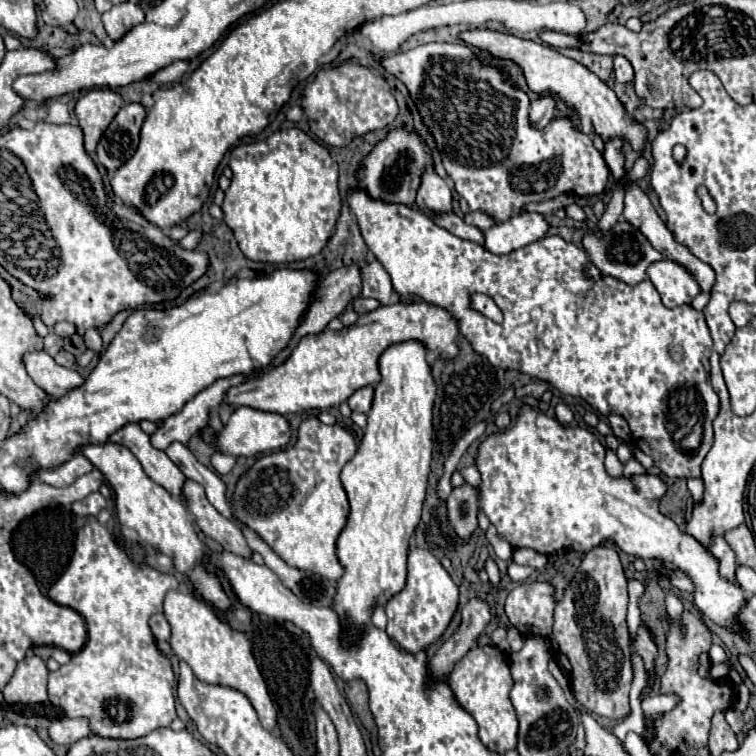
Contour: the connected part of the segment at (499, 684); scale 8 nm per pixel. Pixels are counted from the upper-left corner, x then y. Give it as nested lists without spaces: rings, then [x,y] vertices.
[[[493,645],[469,649],[467,655],[449,673],[447,683],[453,689],[457,703],[467,713],[471,713],[473,719],[477,721],[477,727],[479,727],[477,735],[487,749],[497,751],[497,753],[505,753],[507,749],[515,749],[517,717],[515,717],[515,709],[509,699],[513,679],[509,673],[509,661],[507,661],[505,653],[501,653]]]

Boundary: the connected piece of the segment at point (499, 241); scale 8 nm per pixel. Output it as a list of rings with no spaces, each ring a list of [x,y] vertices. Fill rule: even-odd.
[[[519,213],[503,223],[495,223],[485,231],[485,249],[495,255],[511,253],[541,239],[549,231],[549,223],[541,213]]]

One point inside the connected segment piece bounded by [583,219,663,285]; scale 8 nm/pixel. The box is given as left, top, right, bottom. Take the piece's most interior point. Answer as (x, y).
(624, 253)

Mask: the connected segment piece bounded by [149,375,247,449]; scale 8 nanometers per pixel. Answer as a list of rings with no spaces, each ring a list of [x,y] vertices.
[[[245,375],[219,379],[211,387],[199,391],[191,401],[187,401],[187,405],[179,413],[175,413],[159,423],[157,431],[149,437],[151,445],[157,449],[167,449],[173,441],[181,441],[183,445],[187,445],[191,435],[207,425],[209,407],[221,405],[227,389],[233,385],[239,385],[245,379],[247,379]]]

